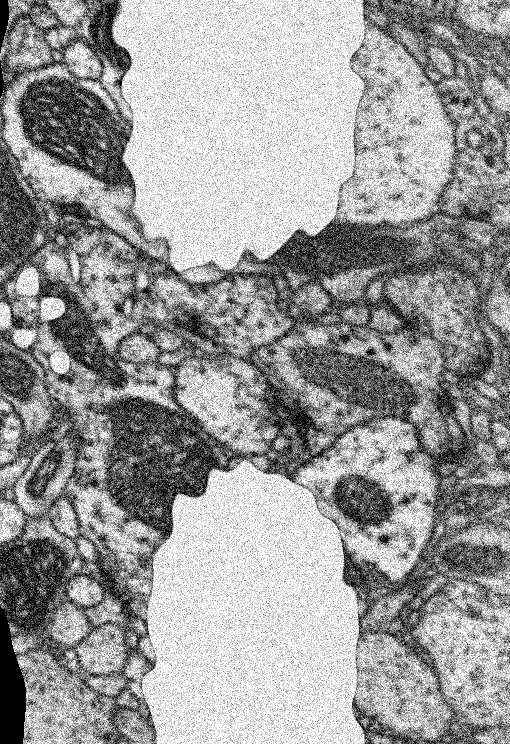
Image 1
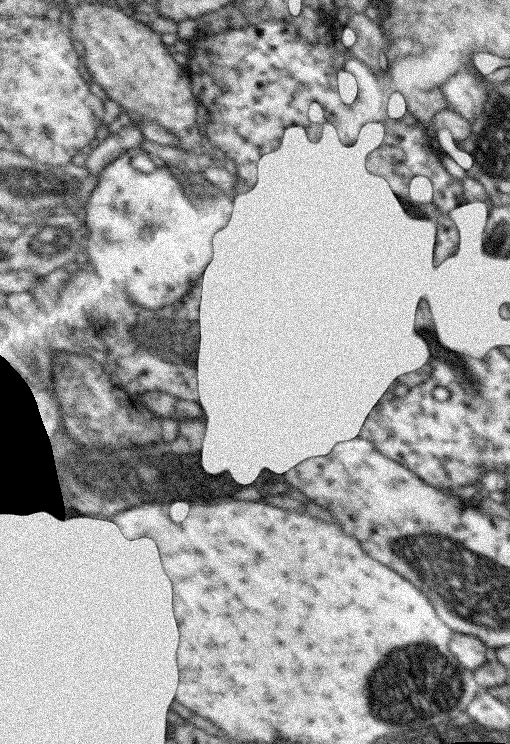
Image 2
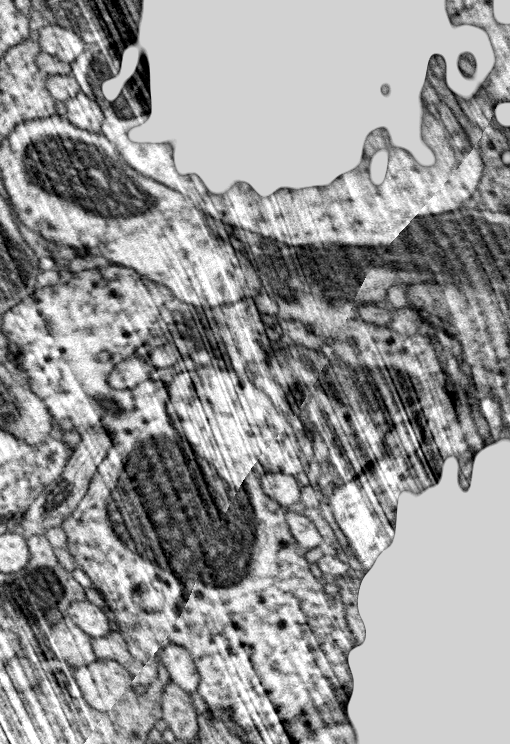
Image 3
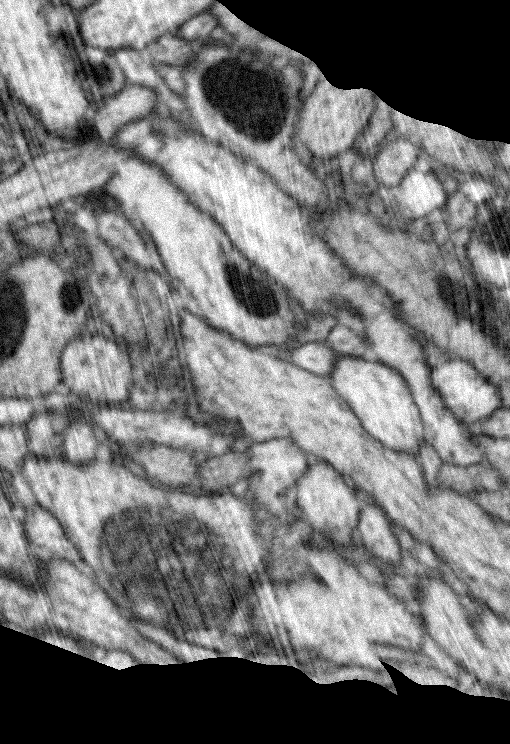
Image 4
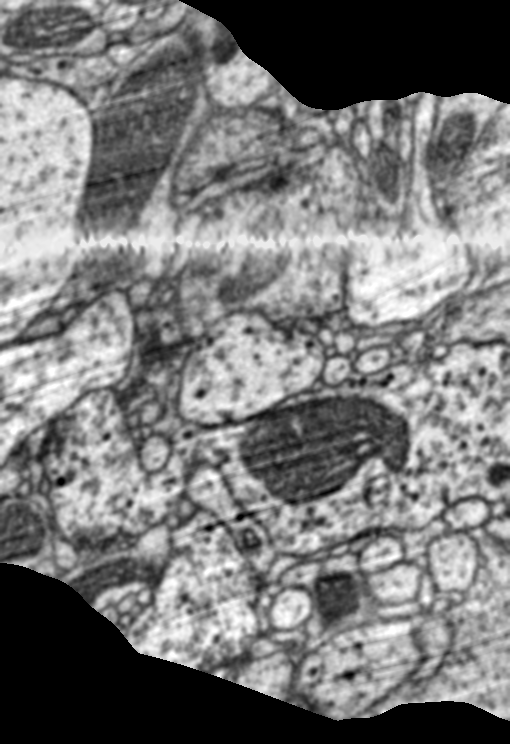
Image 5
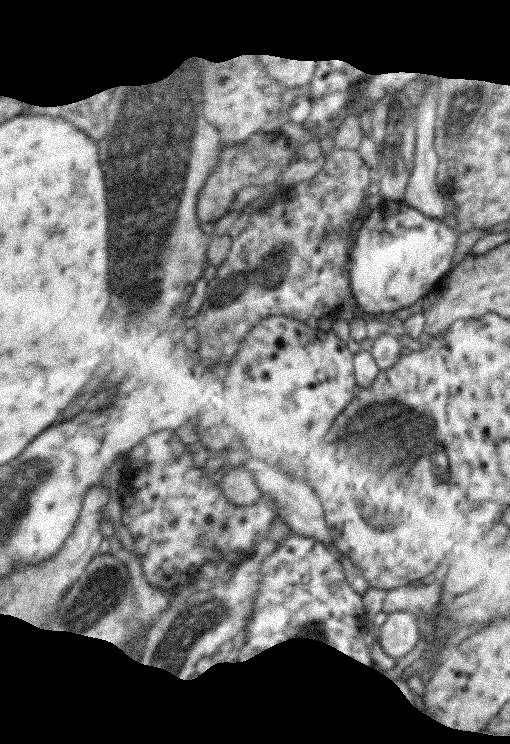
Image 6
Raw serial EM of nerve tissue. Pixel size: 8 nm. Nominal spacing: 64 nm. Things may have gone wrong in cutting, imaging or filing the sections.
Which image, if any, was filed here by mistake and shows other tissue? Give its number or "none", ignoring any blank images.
4

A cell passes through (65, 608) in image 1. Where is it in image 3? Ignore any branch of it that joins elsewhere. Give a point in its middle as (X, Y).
(66, 642)

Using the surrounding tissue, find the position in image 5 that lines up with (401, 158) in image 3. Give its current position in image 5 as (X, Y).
(6, 128)

